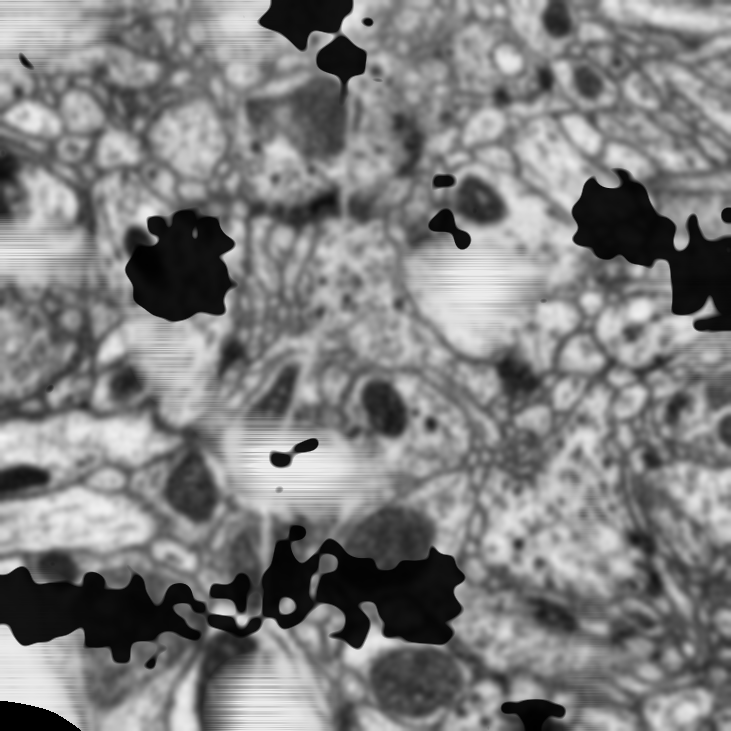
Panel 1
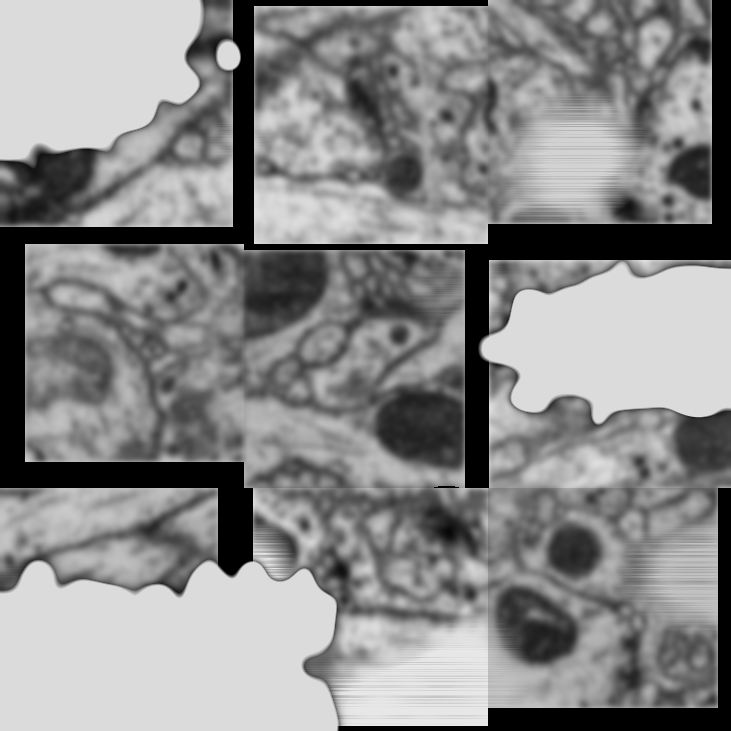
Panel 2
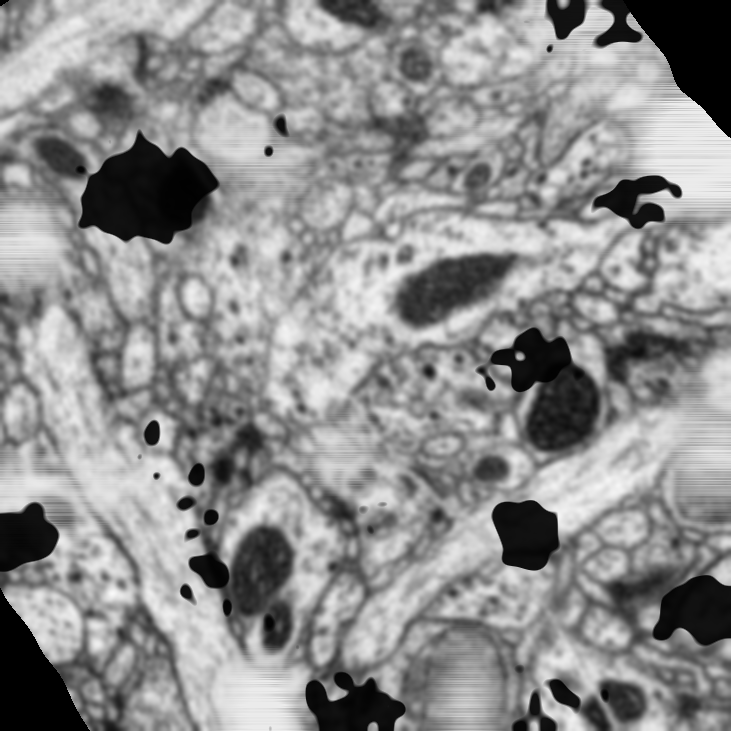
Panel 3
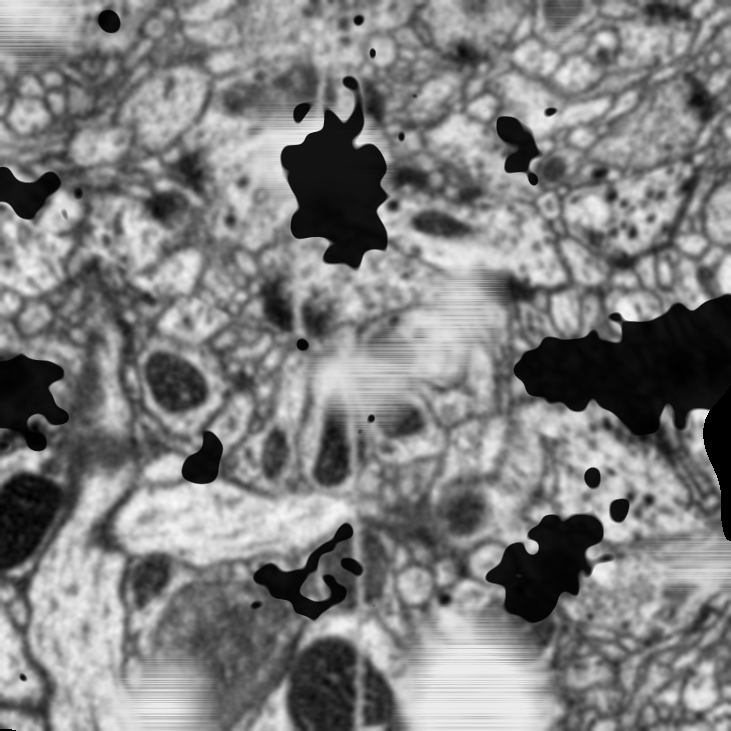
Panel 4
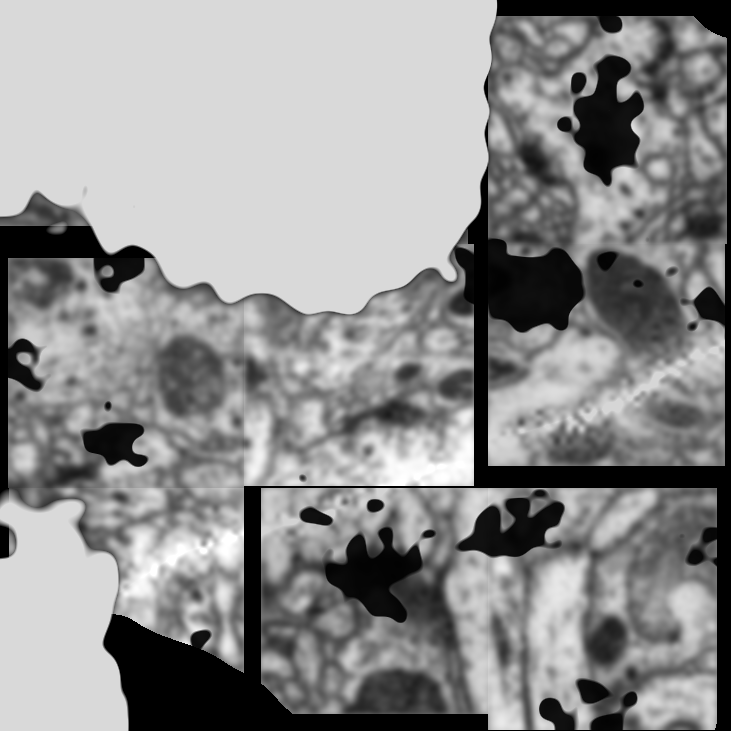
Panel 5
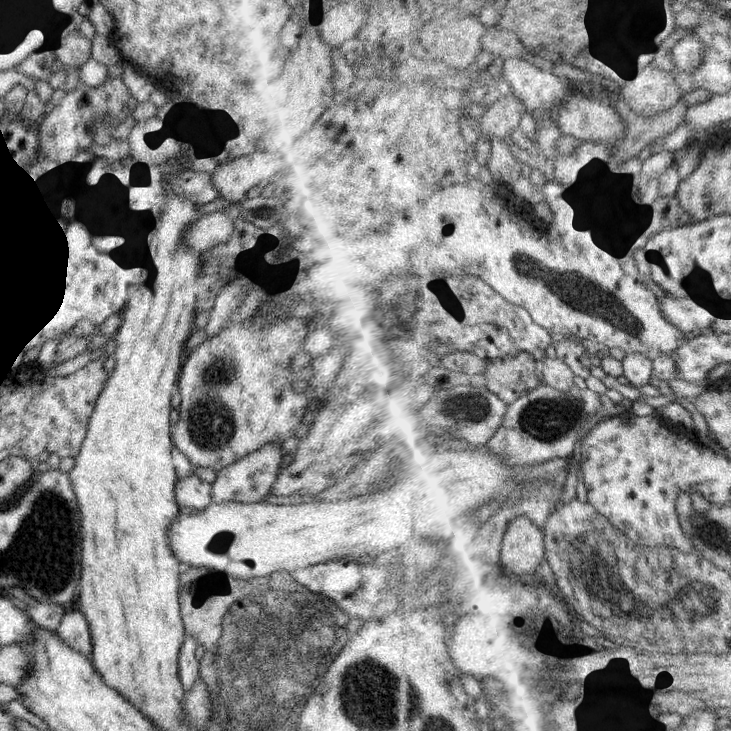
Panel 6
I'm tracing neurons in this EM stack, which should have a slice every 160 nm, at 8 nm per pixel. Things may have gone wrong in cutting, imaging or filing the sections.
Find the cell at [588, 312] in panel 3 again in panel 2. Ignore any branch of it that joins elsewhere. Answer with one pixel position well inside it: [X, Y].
[654, 39]

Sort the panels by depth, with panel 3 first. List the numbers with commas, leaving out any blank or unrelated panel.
3, 6, 4, 1, 5, 2

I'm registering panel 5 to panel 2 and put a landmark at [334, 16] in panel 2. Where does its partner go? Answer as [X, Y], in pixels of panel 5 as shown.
[299, 429]

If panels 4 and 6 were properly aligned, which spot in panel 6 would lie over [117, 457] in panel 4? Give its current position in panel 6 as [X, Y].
[144, 482]

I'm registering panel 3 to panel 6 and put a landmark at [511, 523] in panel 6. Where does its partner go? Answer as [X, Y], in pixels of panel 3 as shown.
[615, 522]

